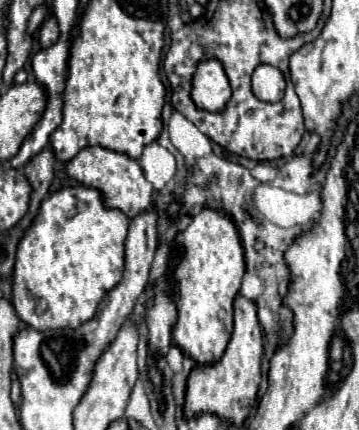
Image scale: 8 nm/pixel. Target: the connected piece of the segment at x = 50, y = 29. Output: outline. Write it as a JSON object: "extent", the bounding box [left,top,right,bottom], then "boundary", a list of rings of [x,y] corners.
{"extent":[39,17,61,49],"boundary":[[[49,17],[49,19],[41,25],[41,31],[39,31],[39,43],[41,43],[41,47],[47,49],[47,47],[55,45],[57,39],[59,39],[59,35],[61,35],[61,31],[59,31],[57,19],[55,19],[55,17]]]}

